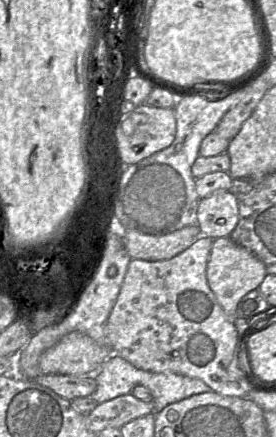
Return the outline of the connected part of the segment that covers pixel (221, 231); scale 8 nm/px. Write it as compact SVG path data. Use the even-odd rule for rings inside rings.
M216 190L199 200L197 218L202 235L229 237L239 220L236 197L229 190Z

